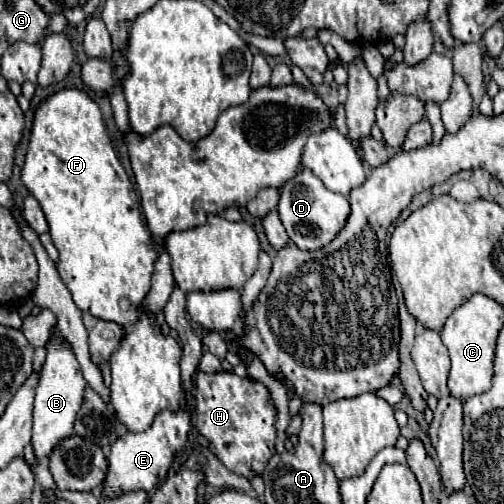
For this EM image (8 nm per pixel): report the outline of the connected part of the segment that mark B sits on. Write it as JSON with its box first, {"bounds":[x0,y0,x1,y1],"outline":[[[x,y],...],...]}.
{"bounds":[33,327,85,459],"outline":[[[55,327],[53,337],[47,341],[47,359],[43,363],[41,375],[39,375],[39,385],[35,389],[35,405],[33,405],[33,449],[37,459],[49,455],[49,451],[65,437],[73,433],[73,423],[75,415],[81,407],[83,401],[83,389],[85,389],[85,379],[81,375],[79,361],[75,359],[73,349],[67,345],[65,337],[61,331]]]}

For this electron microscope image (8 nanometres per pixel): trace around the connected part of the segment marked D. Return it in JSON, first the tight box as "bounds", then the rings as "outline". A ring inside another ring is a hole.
{"bounds":[277,169,351,251],"outline":[[[299,169],[293,179],[289,179],[283,187],[279,187],[279,193],[281,193],[281,199],[279,199],[277,211],[281,215],[281,223],[285,223],[283,227],[289,239],[299,249],[315,251],[327,245],[335,237],[335,233],[343,229],[351,211],[345,195],[325,189],[325,185],[307,169]]]}

